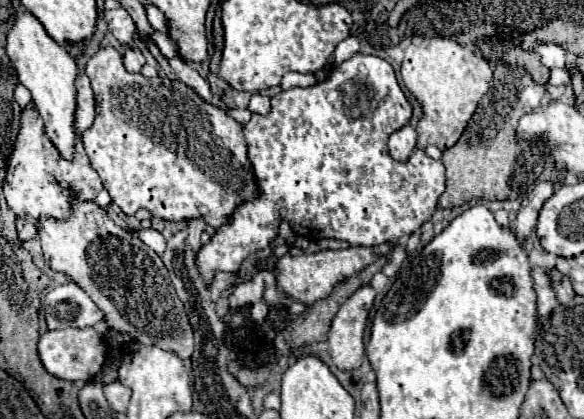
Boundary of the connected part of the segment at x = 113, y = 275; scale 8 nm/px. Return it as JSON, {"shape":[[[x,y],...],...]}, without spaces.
{"shape":[[[78,201],[66,221],[38,221],[38,237],[46,265],[68,275],[80,285],[104,313],[108,329],[114,329],[142,345],[174,351],[182,361],[192,357],[194,339],[184,305],[178,299],[162,259],[142,241],[132,239],[94,201]]]}

